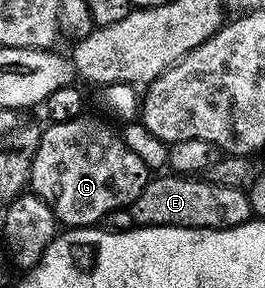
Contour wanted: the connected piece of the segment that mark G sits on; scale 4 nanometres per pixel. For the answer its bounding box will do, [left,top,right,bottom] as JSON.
[30,114,150,228]

